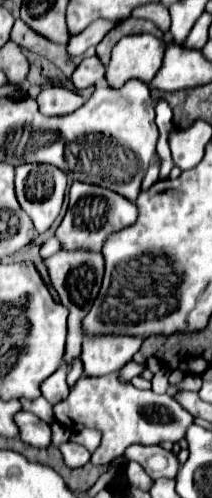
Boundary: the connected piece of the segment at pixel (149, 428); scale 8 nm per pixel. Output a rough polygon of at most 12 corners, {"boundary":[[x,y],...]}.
{"boundary":[[81,377],[55,419],[93,427],[91,463],[133,445],[179,443],[193,415],[169,395]]}

